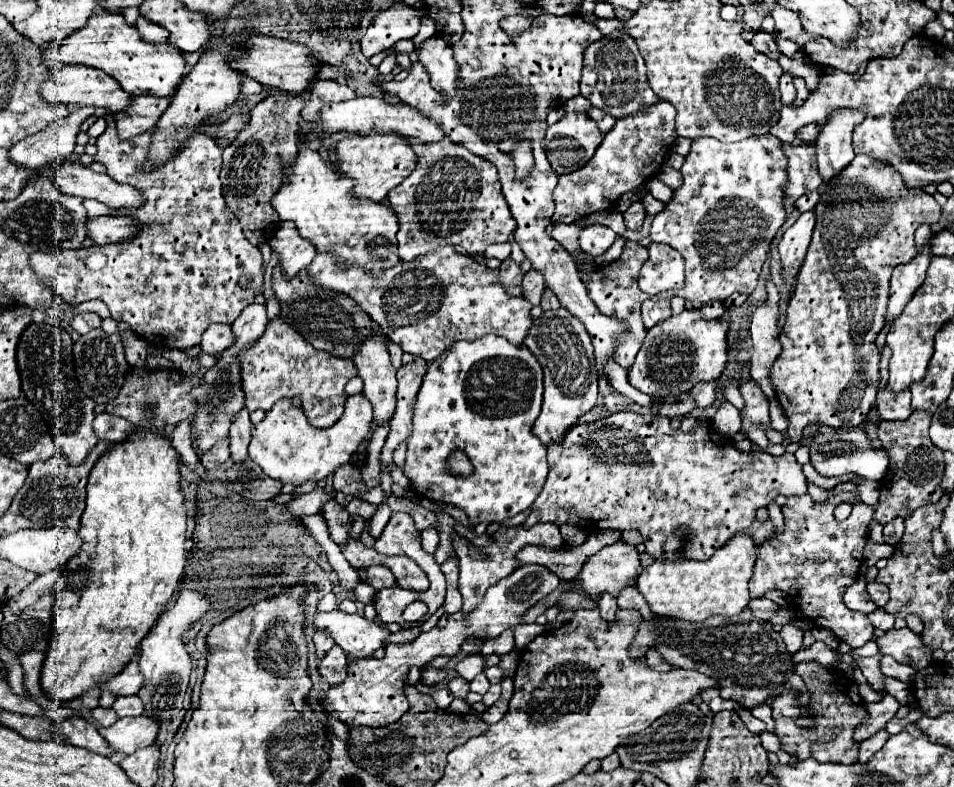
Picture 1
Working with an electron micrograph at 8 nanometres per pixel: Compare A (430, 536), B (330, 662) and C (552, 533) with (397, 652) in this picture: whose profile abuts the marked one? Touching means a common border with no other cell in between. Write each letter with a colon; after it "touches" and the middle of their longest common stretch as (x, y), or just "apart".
A: apart
B: touches (344, 677)
C: touches (486, 591)

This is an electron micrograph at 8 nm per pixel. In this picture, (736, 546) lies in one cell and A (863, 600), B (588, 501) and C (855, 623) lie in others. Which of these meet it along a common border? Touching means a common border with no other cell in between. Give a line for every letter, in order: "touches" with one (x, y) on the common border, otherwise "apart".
A: apart
B: touches (687, 543)
C: touches (752, 574)

